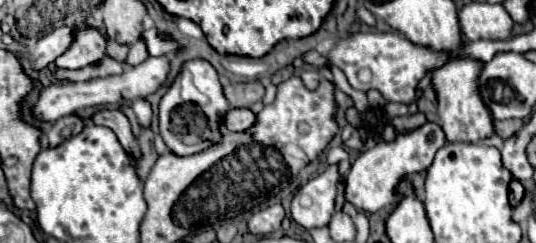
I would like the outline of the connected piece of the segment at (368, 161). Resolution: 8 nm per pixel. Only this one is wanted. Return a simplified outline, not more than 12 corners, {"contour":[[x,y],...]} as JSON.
{"contour":[[437,123],[357,157],[345,197],[375,213],[447,143]]}

